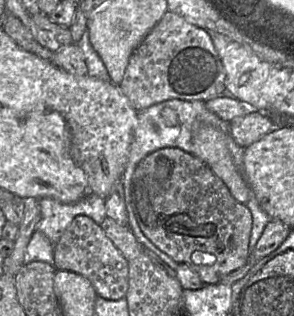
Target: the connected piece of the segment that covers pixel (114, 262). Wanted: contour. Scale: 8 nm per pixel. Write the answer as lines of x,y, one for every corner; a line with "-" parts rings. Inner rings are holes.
76,216
54,246
54,266
86,277
96,293
108,300
126,297
129,286
128,260
106,236
102,227
90,217

